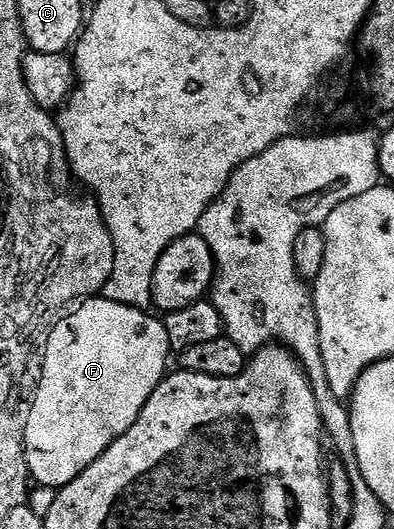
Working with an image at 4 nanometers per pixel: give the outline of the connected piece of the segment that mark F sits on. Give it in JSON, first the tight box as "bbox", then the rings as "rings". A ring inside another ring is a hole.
{"bbox":[23,296,173,486],"rings":[[[92,296],[51,327],[50,341],[59,346],[43,348],[39,385],[23,433],[27,473],[38,485],[67,486],[137,420],[168,373],[167,357],[173,354],[169,332],[154,316],[105,296]]]}

